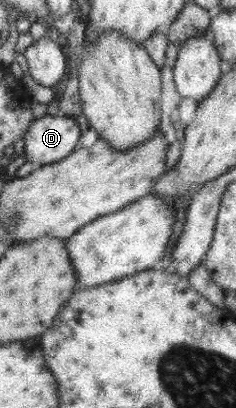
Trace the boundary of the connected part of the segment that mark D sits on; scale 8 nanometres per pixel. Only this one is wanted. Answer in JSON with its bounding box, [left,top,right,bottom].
[23,113,80,166]

